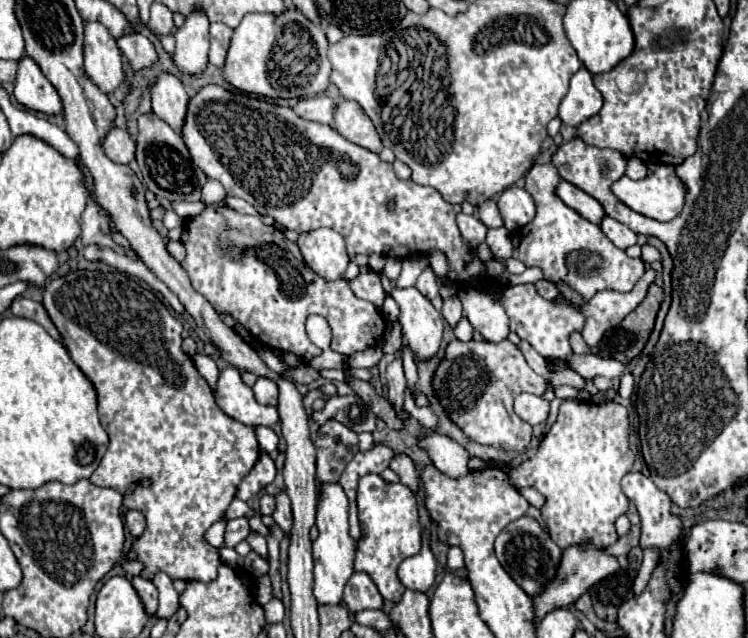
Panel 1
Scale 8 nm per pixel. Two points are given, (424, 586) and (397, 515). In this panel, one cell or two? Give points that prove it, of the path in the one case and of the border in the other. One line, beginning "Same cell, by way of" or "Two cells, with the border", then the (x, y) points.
Two cells, with the border (407, 589), (400, 582), (398, 570), (400, 564), (406, 558), (415, 556), (420, 552), (424, 535)

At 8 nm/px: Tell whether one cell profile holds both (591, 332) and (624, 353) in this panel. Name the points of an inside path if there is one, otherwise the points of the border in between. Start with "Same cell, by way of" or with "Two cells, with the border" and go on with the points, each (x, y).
Two cells, with the border (595, 351), (604, 334), (609, 329), (621, 324), (622, 320), (638, 307), (638, 304), (647, 296), (650, 284), (654, 283)

